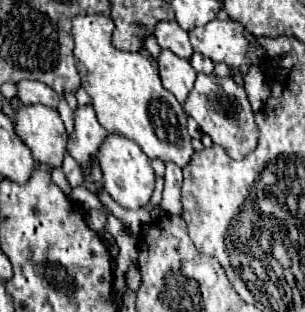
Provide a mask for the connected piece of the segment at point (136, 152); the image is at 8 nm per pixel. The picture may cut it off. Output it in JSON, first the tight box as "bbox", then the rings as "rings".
{"bbox":[98,134,154,210],"rings":[[[108,134],[102,146],[98,148],[98,164],[102,168],[102,184],[104,190],[122,206],[128,210],[138,210],[150,202],[150,196],[154,192],[154,170],[150,166],[150,158],[142,152],[142,148],[120,134]]]}

